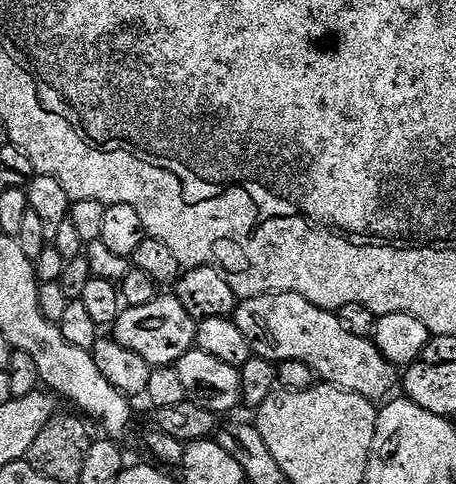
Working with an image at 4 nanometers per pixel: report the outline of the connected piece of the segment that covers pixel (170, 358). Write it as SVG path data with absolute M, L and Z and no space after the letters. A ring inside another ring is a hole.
M159 295L152 303L144 303L144 307L123 308L117 323L112 326L112 336L119 345L124 346L128 351L136 351L136 355L140 355L152 367L174 367L188 350L195 348L194 340L197 330L198 322L192 315L188 315L188 311L184 311L184 307L180 307L177 296Z

